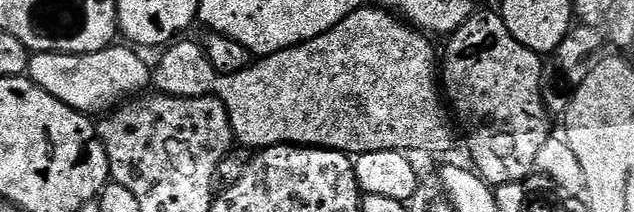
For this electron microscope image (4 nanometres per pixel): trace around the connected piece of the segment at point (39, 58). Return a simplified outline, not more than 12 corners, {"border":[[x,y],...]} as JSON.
{"border":[[132,47],[32,53],[30,80],[79,113],[150,85]]}

